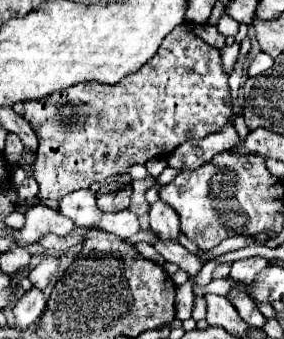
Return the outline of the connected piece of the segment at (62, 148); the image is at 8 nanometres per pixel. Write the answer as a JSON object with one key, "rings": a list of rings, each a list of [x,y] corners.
{"rings":[[[185,25],[173,29],[163,39],[157,55],[137,73],[129,75],[129,87],[109,87],[81,83],[73,89],[53,93],[45,101],[27,101],[25,119],[39,137],[39,151],[33,177],[39,183],[39,199],[61,199],[63,195],[105,181],[105,177],[127,173],[131,165],[145,165],[153,157],[167,157],[189,139],[203,139],[219,131],[231,115],[231,93],[221,65],[221,51],[187,31]]]}

